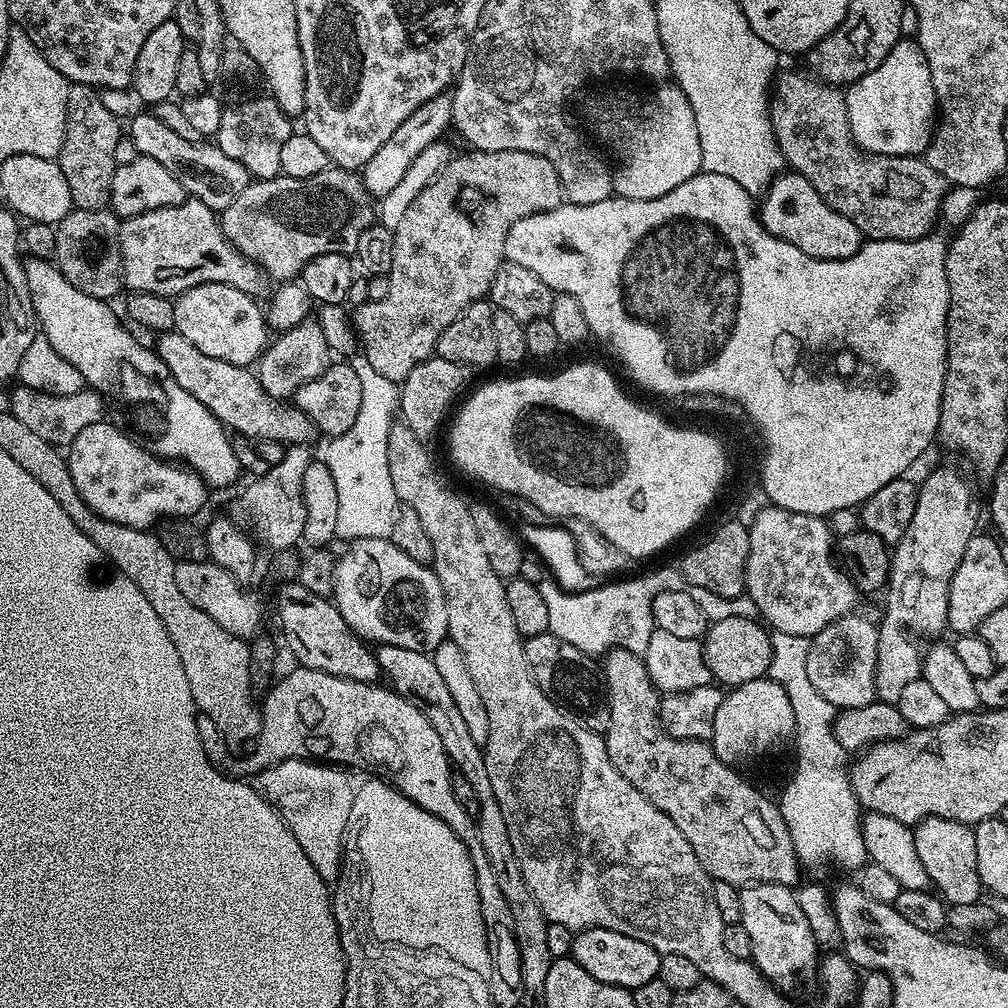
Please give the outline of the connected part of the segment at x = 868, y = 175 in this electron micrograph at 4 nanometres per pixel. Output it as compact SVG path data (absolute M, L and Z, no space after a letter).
M781 71L775 77L774 83L771 85L768 102L768 122L772 126L772 136L776 140L776 150L780 154L781 161L785 165L788 163L787 167L791 171L797 172L802 178L806 178L806 182L810 182L810 186L817 191L824 204L840 214L842 218L848 218L860 231L861 237L868 240L917 240L933 231L935 224L932 223L936 220L936 211L939 210L940 204L942 208L946 193L950 188L948 181L942 178L942 174L935 172L920 156L877 156L857 148L847 127L845 93L839 87L833 86L823 79L815 78L816 80L811 80L810 77L803 76L800 72L783 72Z

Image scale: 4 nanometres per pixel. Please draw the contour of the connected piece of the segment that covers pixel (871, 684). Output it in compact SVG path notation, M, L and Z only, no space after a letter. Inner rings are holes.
M864 616L838 618L826 630L811 637L806 654L806 675L826 702L836 709L866 706L876 700L876 663L880 629Z

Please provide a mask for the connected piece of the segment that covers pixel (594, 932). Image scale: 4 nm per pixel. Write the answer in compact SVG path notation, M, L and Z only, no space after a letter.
M585 928L577 931L572 938L570 955L575 967L589 981L606 982L614 990L636 989L660 974L661 953L656 952L654 946L646 946L646 942L638 942L638 938L626 938L626 934L618 934L614 930Z

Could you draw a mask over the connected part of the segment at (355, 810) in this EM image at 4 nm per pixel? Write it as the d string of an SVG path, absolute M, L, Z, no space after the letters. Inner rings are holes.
M368 775L362 780L362 788L356 790L354 798L348 798L346 794L346 820L350 820L348 824L348 838L346 844L350 848L350 858L352 862L356 862L358 870L360 870L360 892L362 892L362 900L358 904L358 916L366 916L366 922L360 922L360 926L364 926L372 936L376 938L386 938L386 940L404 940L404 944L412 944L412 946L420 946L420 944L428 944L434 946L432 948L424 948L424 950L437 950L442 957L446 957L450 962L458 962L467 968L474 968L477 970L484 970L489 967L488 963L488 947L485 944L484 938L484 923L480 917L480 905L482 898L476 894L476 879L477 875L474 873L474 866L470 859L468 850L464 850L463 844L459 838L452 834L453 829L445 824L443 820L432 816L428 812L423 812L416 804L412 804L405 796L400 795L391 783L385 782L379 776Z

